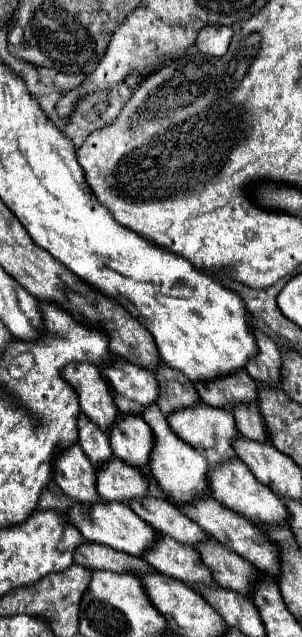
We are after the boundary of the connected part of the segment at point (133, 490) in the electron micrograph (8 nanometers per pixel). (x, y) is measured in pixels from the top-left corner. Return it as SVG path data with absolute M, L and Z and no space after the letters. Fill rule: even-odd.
M116 457L104 471L98 471L100 497L108 503L130 503L148 497L148 477L134 467L124 467Z

